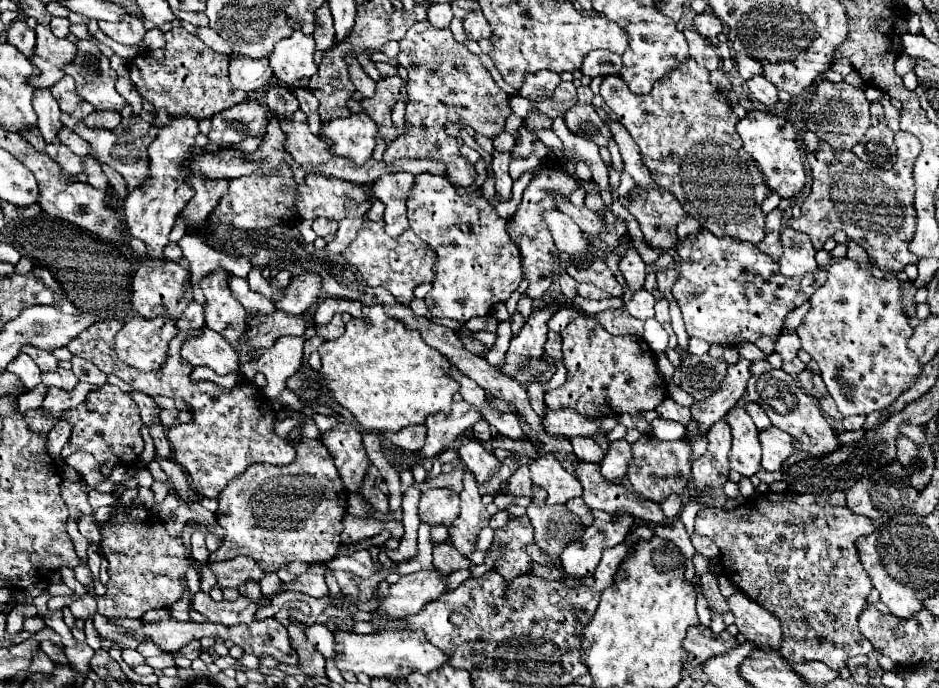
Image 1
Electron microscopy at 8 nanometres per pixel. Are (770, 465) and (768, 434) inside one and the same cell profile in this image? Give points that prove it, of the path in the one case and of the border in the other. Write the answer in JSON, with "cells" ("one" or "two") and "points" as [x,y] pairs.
{"cells":"one","points":[[768,450]]}

